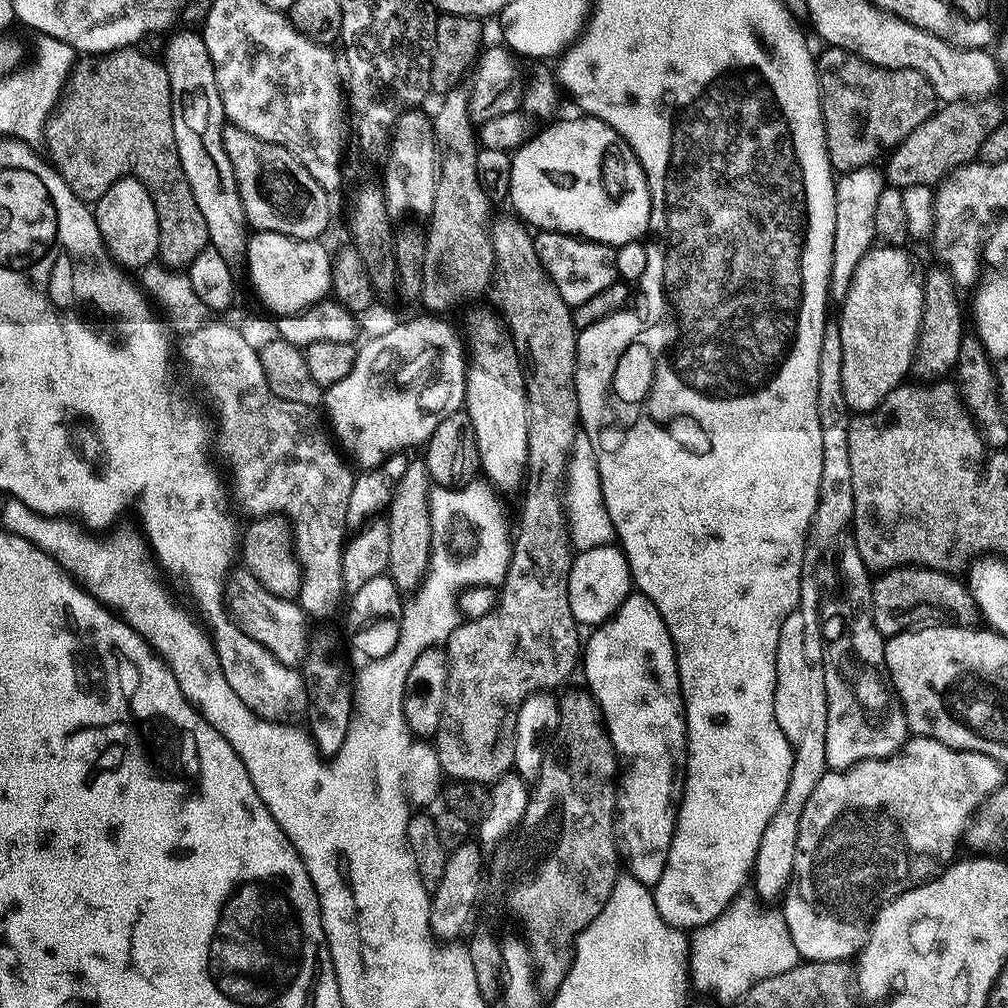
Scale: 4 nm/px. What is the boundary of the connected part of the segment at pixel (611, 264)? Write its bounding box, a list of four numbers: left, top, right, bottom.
[534,230,618,306]

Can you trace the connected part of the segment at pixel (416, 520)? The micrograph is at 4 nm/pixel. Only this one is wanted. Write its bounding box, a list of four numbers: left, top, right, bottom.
[386,458,433,590]

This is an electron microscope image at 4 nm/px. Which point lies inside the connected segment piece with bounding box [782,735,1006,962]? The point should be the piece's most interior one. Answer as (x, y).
(864, 829)

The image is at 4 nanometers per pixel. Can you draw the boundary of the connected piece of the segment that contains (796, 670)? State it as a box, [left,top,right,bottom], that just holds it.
[774,608,826,756]

